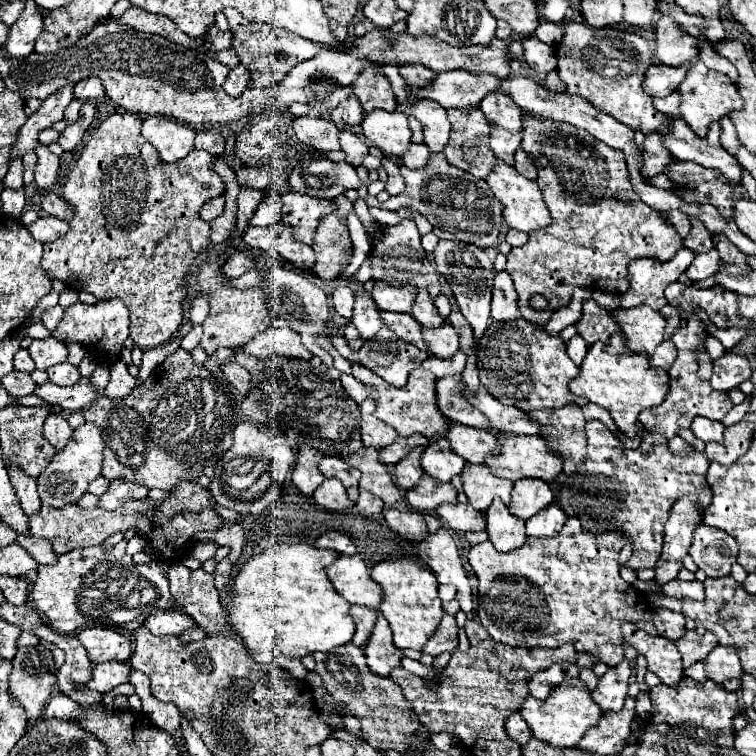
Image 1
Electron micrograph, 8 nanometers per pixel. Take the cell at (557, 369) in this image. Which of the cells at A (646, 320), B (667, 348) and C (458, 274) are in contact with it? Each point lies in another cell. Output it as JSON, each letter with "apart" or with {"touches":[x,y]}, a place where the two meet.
{"A":"apart","B":"apart","C":{"touches":[484,330]}}

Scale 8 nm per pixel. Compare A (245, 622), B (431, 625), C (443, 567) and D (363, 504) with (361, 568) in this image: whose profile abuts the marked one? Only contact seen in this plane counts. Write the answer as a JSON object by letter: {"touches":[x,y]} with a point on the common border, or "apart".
{"A":{"touches":[332,582]},"B":{"touches":[380,587]},"C":"apart","D":"apart"}

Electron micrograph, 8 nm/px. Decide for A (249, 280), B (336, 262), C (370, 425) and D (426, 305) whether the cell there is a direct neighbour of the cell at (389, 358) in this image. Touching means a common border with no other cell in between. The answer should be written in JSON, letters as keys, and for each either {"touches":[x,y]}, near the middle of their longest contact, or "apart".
{"A":"apart","B":"apart","C":"apart","D":"apart"}

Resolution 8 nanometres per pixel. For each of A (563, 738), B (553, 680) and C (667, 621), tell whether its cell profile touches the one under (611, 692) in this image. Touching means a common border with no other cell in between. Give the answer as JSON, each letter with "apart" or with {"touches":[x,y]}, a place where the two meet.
{"A":{"touches":[596,701]},"B":"apart","C":"apart"}

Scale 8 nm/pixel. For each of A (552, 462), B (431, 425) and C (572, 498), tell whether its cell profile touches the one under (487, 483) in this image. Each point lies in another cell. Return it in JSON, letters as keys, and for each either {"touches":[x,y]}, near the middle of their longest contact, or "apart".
{"A":{"touches":[498,475]},"B":"apart","C":"apart"}

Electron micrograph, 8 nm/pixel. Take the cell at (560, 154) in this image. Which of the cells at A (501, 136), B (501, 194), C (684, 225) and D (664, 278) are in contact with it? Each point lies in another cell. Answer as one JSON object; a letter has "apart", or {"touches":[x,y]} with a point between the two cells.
{"A":{"touches":[523,135]},"B":{"touches":[546,207]},"C":{"touches":[673,226]},"D":{"touches":[648,257]}}

